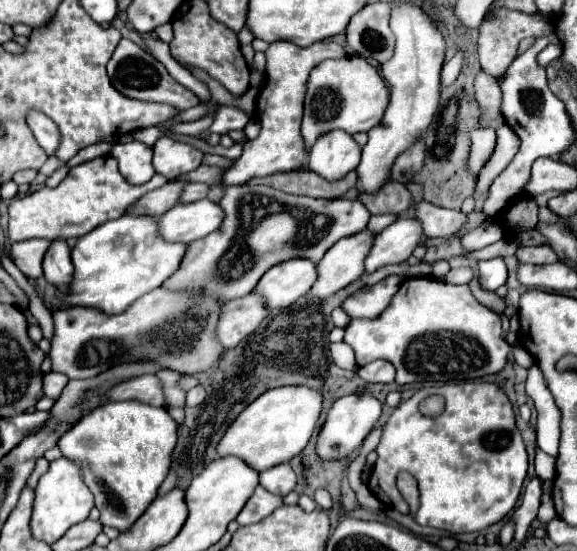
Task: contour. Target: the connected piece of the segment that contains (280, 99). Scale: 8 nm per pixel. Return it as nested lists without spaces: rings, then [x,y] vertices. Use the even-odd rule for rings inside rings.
[[[273,42],[265,52],[266,76],[263,88],[257,98],[259,106],[259,122],[261,134],[255,140],[247,140],[243,144],[241,158],[221,176],[221,184],[227,186],[241,186],[251,178],[263,178],[277,172],[293,172],[305,166],[309,152],[303,146],[301,136],[301,116],[303,116],[303,96],[309,72],[313,66],[327,58],[341,58],[345,48],[335,42],[315,42],[307,48],[299,48],[291,42]]]

